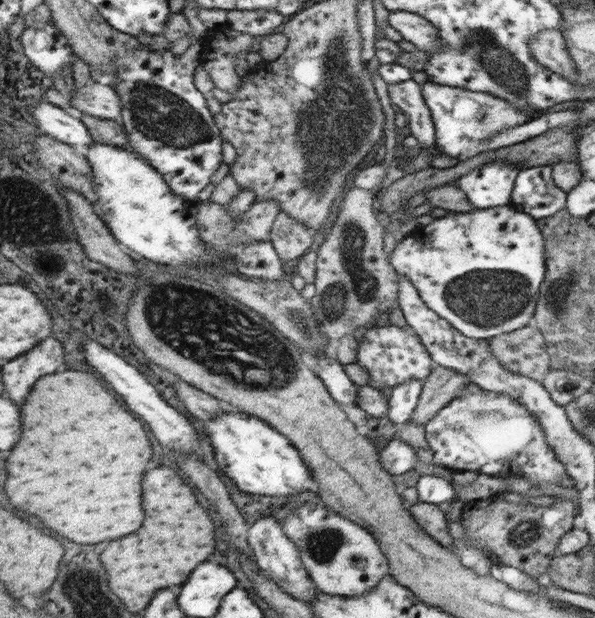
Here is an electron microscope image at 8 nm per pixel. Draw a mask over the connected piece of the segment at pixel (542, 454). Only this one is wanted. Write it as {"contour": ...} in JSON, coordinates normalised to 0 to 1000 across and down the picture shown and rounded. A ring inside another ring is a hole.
{"contour":[[[783,636],[761,647],[713,689],[734,754],[812,767],[882,767],[889,777],[939,783],[953,759],[916,707],[908,680],[849,636]]]}

